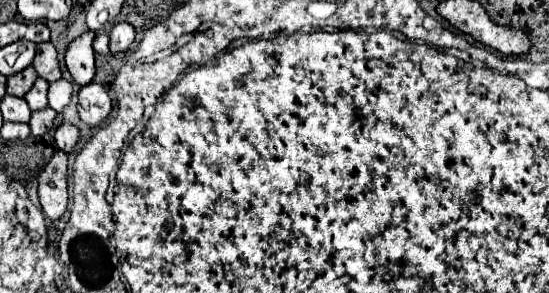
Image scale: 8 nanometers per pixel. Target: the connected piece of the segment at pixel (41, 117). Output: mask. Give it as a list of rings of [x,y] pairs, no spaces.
[[[46,107],[44,111],[34,111],[32,119],[30,119],[30,131],[34,137],[40,137],[44,133],[48,133],[48,129],[52,127],[52,121],[56,117],[56,111],[52,111],[50,107]]]

